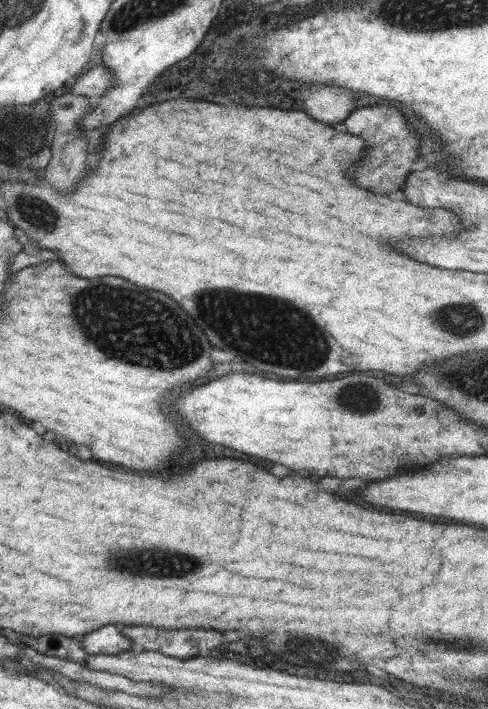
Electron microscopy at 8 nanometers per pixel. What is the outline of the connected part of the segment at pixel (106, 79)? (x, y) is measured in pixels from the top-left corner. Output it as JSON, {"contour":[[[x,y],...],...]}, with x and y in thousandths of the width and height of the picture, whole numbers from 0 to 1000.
{"contour":[[[211,90],[193,92],[154,114],[141,131],[195,141],[234,118],[232,103]]]}

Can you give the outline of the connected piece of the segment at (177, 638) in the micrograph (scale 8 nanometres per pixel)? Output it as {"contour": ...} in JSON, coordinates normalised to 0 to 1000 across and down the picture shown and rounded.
{"contour":[[[285,882],[252,883],[246,893],[273,907],[277,915],[318,918],[371,931],[400,928],[420,917],[428,920],[457,903],[453,891],[416,886],[338,889],[330,884]]]}

